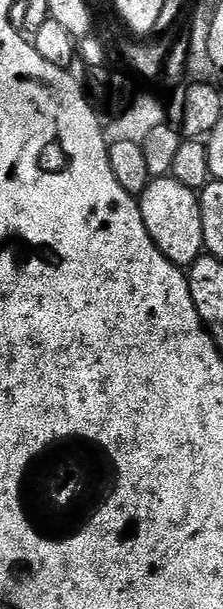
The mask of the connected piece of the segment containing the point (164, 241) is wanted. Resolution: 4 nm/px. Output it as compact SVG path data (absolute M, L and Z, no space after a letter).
M173 177L151 178L148 189L138 199L138 208L152 241L168 262L188 269L204 254L204 221L200 217L199 192L180 185Z

